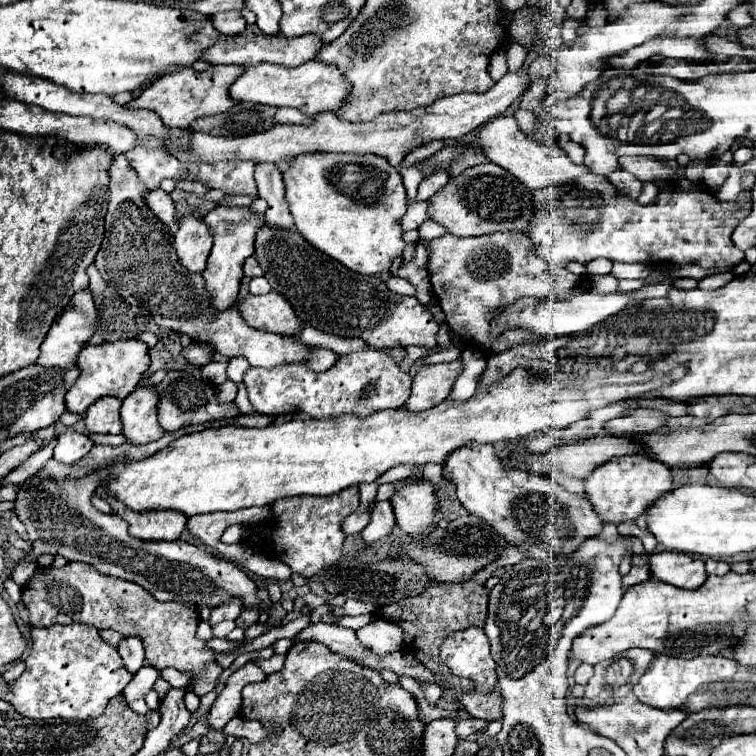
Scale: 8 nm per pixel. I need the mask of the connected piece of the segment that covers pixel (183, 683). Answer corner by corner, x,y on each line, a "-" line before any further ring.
164,668
162,678
172,686
172,688
186,688
190,684
190,672
180,672
176,668

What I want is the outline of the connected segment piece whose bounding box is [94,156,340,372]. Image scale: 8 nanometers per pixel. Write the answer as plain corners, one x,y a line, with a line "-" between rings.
116,156
114,164
110,168
110,204
108,204
108,214
106,214
106,234
104,234
102,248
96,254
94,264
96,264
98,272
102,274
102,278
106,280
106,284
116,290
116,296
120,296
122,302
128,302
128,306
132,306
134,310
144,310
144,314
148,314
148,318
152,318
162,328
172,328
180,334
188,334
190,338
210,342
216,348
216,352
220,352
228,358
244,356
250,366
274,368
280,364
302,362
302,364
310,364
310,368
316,372
324,372
336,364
336,360
340,356
332,350
308,348
308,346
300,344
296,340
296,336
280,336
280,334
250,328
240,318
240,312
234,306
224,312
216,312
212,308
212,304
208,302
208,294
204,296
202,274
190,274
188,270
184,270
184,266
180,266
174,246
172,246
172,234
170,234
168,226
164,226
164,222
160,222
148,210
148,206
142,200
144,192
148,192
148,188
138,180
138,174
130,168
130,164
124,160
124,156

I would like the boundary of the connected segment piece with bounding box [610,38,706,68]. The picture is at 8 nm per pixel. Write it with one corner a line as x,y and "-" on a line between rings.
652,38
618,58
612,58
612,68
634,68
638,62
644,62
656,54
668,56
668,58
680,58
688,62
700,62
706,56
706,50
702,48
702,38

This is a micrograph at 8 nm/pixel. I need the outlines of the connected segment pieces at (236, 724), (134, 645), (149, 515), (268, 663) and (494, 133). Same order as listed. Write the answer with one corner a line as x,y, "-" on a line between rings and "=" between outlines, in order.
232,718
224,728
222,728
224,736
234,736
234,738
248,738
252,744
262,742
268,738
268,732
264,730
264,726
256,720
246,720
246,718
=
124,636
116,650
128,672
138,672
138,668
144,664
144,646
140,638
=
108,498
112,510
130,524
130,534
144,540
178,540
186,526
186,516
176,514
176,510
146,510
146,514
136,514
128,510
116,498
=
274,654
274,656
268,658
268,660
260,658
260,668
262,668
266,674
272,674
272,672
278,672
278,670
284,666
284,660
286,660
286,656
278,656
278,654
=
498,116
486,122
478,134
476,142
480,150
484,150
486,158
504,170
508,170
514,178
518,178
526,188
544,188
548,184
568,184
572,178
590,172
588,166
576,166
560,146
546,146
530,140
520,128
514,116

